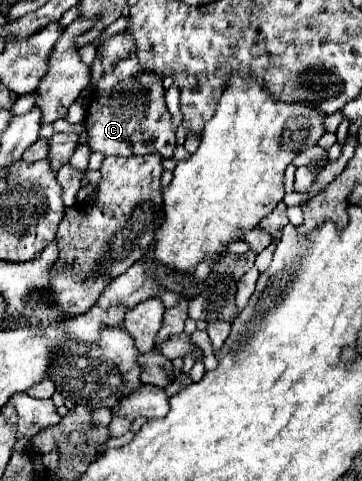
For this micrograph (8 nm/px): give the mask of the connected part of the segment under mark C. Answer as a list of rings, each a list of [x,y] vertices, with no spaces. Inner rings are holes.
[[[126,31],[108,37],[98,47],[98,57],[102,59],[104,75],[94,89],[92,103],[84,117],[90,151],[122,157],[146,153],[160,153],[164,159],[172,157],[176,137],[170,127],[170,111],[164,103],[162,81],[140,69],[132,37],[126,35]]]

